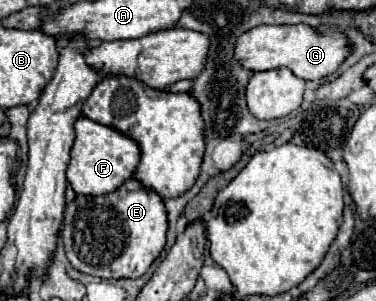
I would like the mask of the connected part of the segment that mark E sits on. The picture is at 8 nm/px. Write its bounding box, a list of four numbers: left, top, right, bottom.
[62,179,166,279]

